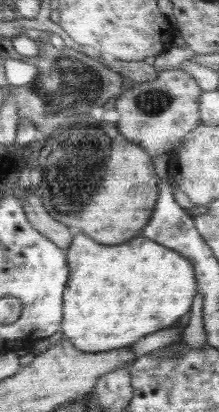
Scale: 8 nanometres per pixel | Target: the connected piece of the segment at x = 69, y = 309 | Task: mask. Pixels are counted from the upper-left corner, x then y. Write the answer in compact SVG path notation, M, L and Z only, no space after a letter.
M80 233L66 252L68 263L72 261L72 275L63 292L64 325L60 331L80 351L132 346L144 333L179 326L200 297L196 266L190 258L150 239L136 237L132 245L100 245Z

